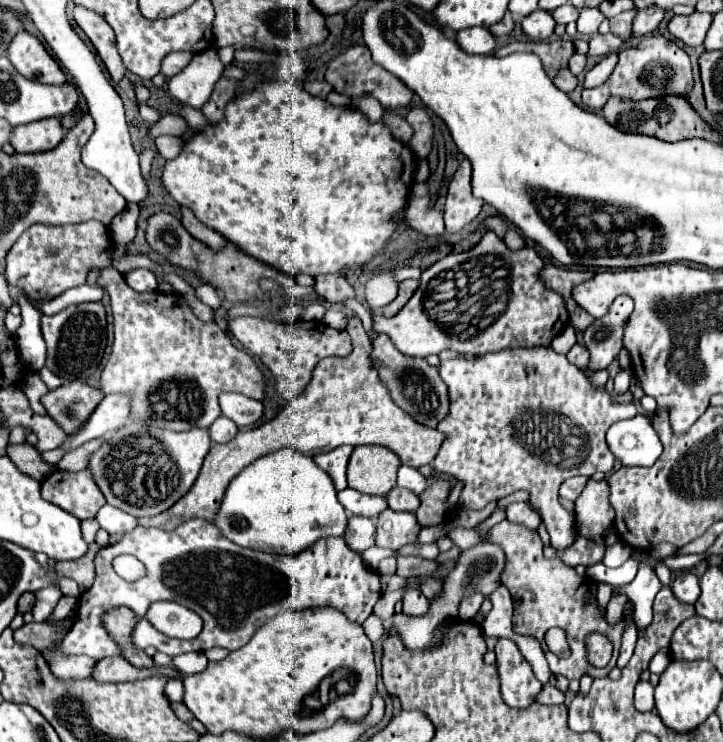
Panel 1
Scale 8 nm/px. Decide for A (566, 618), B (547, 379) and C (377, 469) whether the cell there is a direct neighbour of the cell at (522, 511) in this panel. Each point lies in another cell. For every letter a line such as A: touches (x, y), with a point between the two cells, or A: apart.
A: touches (521, 524)
B: touches (534, 511)
C: apart

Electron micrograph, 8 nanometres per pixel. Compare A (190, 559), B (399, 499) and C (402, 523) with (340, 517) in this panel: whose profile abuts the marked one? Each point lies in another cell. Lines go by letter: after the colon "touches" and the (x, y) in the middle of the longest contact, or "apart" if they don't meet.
A: touches (270, 551)
B: apart
C: apart

